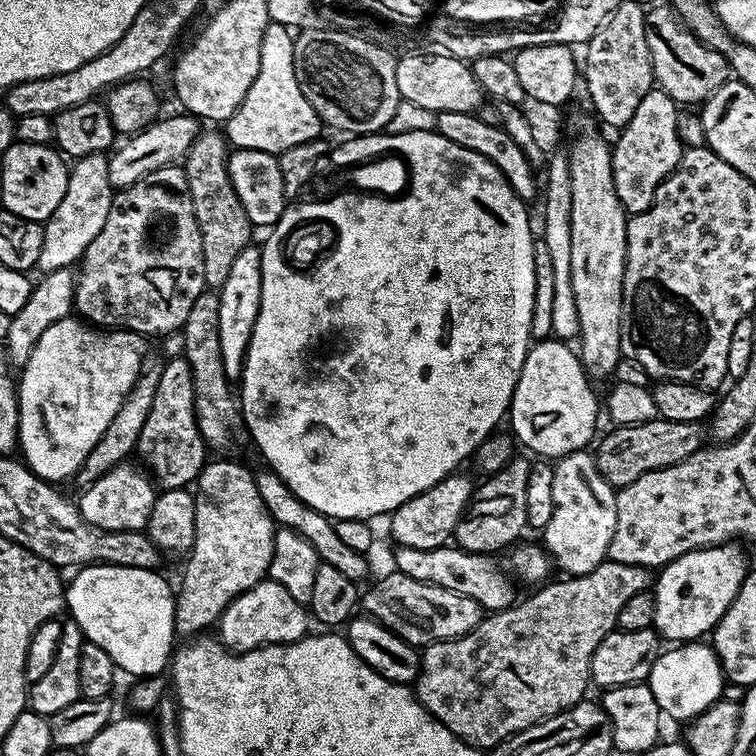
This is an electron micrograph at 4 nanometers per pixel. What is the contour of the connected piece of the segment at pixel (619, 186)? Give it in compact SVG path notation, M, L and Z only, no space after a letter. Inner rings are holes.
M659 86L642 98L638 111L625 128L619 129L620 136L611 145L614 190L625 213L635 214L646 210L656 197L658 186L680 164L680 132L676 129L678 105Z

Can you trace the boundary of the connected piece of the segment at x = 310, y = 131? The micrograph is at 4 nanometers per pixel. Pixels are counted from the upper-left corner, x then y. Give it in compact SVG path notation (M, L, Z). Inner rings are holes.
M269 23L262 38L262 54L258 66L258 78L254 78L254 86L242 98L238 110L226 122L226 139L233 149L262 150L279 154L290 150L290 146L300 146L302 142L321 139L322 121L320 116L306 102L306 94L302 94L302 86L298 86L298 78L294 74L294 39L293 33L283 24Z

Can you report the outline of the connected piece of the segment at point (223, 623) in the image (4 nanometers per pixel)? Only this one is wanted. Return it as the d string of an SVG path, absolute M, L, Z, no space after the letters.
M270 578L233 597L218 619L218 639L229 652L249 652L267 644L292 644L309 635L310 612L299 604L283 586Z

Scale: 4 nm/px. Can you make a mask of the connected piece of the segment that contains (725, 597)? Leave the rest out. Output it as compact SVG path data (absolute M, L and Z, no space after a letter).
M739 543L696 548L659 569L654 587L654 628L668 642L696 642L707 637L726 614L748 576L750 565Z

